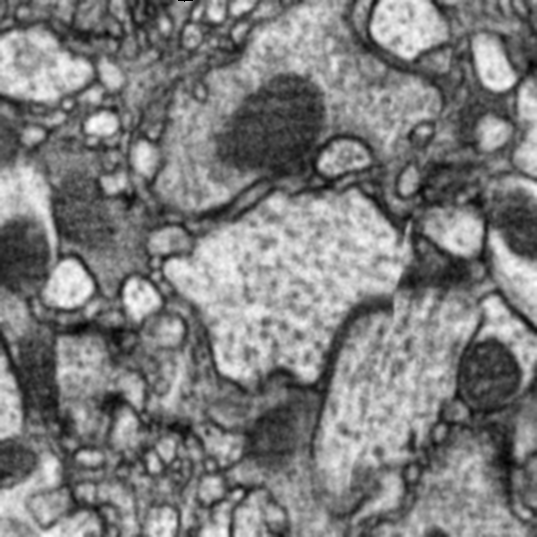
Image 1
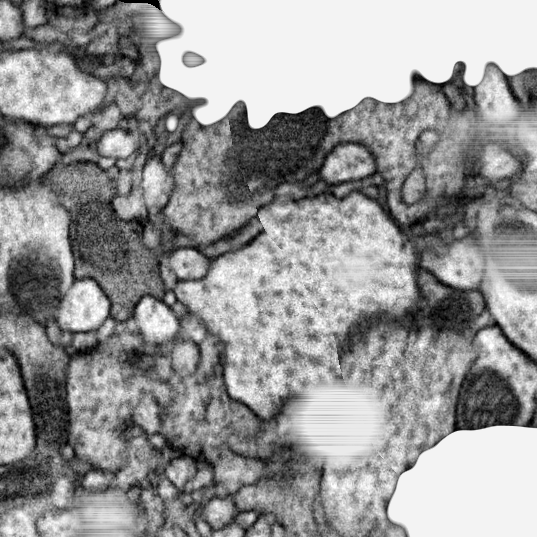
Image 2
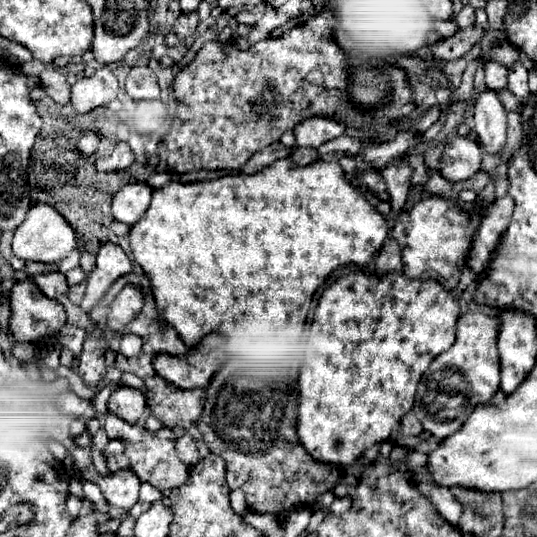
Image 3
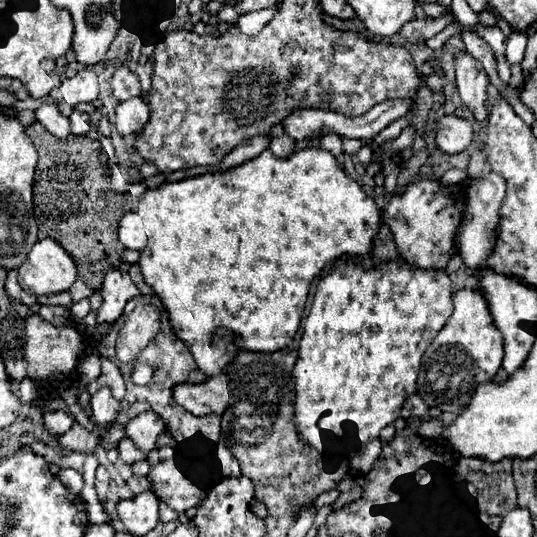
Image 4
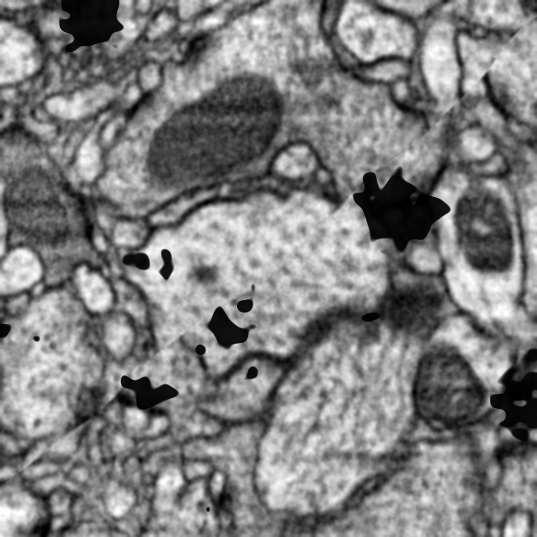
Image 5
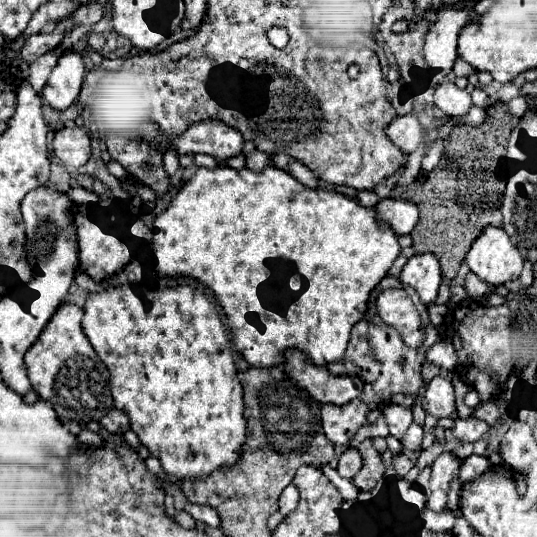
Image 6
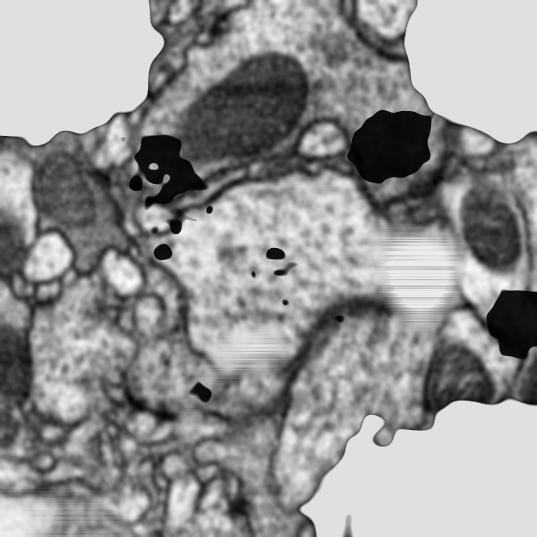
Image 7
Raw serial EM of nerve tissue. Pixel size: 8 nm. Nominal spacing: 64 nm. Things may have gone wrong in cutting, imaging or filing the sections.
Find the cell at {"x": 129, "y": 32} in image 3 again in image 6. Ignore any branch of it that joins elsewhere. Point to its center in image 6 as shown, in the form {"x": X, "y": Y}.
{"x": 440, "y": 43}

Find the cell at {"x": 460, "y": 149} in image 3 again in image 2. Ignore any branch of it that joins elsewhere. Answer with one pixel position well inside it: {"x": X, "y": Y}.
{"x": 496, "y": 164}

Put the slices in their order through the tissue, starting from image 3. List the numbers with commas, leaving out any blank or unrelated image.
3, 4, 6, 1, 2, 7, 5

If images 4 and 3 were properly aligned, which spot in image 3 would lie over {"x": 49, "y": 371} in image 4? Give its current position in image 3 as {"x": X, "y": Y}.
{"x": 38, "y": 338}

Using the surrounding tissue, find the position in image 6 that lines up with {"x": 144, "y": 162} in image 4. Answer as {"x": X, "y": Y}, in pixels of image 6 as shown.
{"x": 386, "y": 176}

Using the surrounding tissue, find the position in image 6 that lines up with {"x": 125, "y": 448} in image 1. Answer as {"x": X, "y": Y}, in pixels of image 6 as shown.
{"x": 440, "y": 423}

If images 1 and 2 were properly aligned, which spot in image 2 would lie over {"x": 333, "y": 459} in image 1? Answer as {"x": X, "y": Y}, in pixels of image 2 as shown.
{"x": 344, "y": 484}

